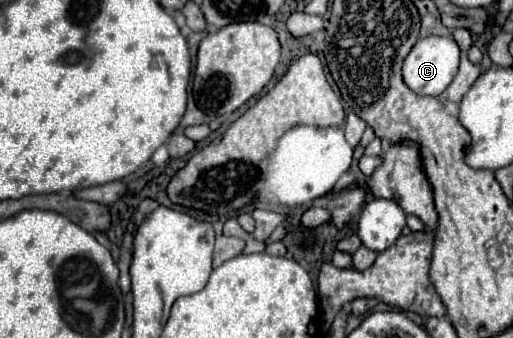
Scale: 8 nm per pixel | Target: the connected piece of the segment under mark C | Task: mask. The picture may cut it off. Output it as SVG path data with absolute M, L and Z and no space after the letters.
M429 36L419 40L409 56L403 62L403 80L405 84L423 96L439 96L453 82L459 68L459 46L451 36Z

